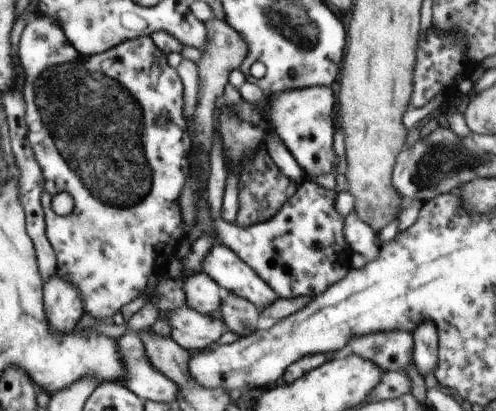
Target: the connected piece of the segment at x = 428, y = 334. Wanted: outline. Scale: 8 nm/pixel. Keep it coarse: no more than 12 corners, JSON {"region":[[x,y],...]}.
{"region":[[424,320],[414,338],[413,360],[423,378],[437,361],[436,328]]}

